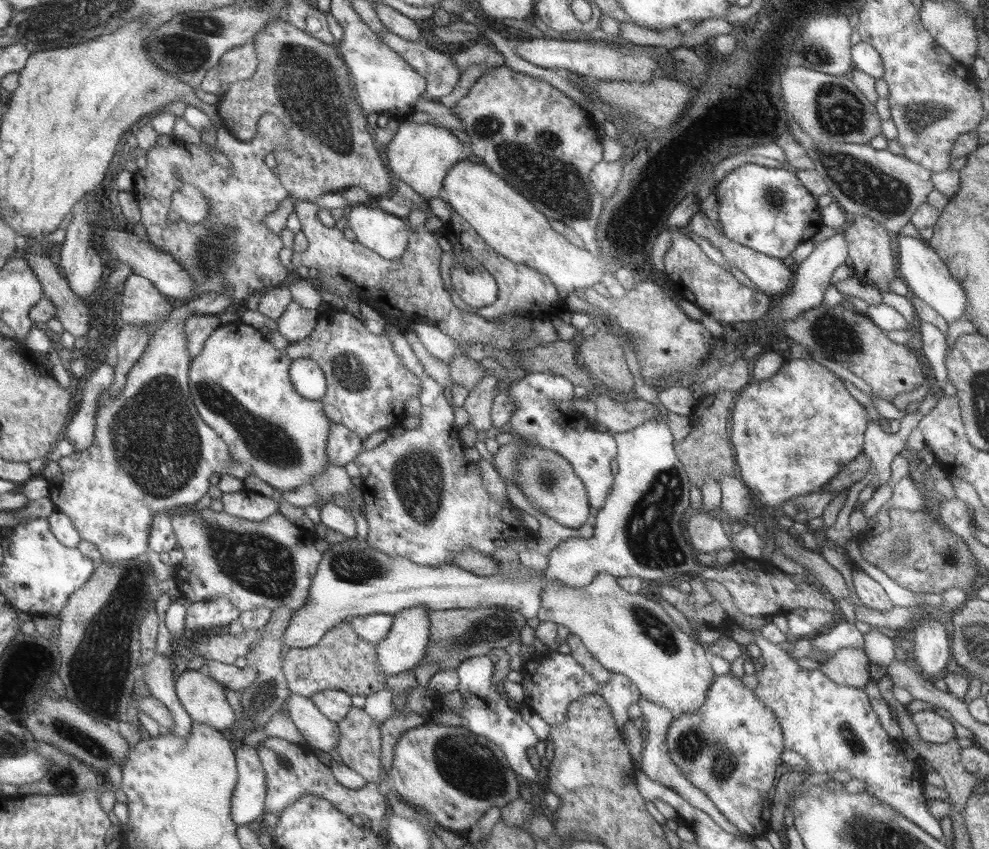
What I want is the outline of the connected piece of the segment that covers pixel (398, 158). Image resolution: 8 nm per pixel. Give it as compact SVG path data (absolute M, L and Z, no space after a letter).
M407 119L395 130L391 141L385 146L385 155L393 175L426 200L438 198L442 194L443 180L448 170L461 160L468 159L464 143L450 129L430 123L418 124Z

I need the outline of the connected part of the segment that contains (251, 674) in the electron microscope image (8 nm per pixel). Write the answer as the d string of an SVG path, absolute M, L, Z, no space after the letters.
M207 660L202 668L208 675L220 681L220 684L230 690L240 691L252 684L257 677L258 669L246 665L244 668L236 667L234 664L222 664L214 660Z

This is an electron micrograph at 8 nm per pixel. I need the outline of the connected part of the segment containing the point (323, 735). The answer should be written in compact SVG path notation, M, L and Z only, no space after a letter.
M291 692L286 706L288 716L304 737L306 746L313 747L322 755L327 755L338 747L341 735L339 723L324 716L315 701Z

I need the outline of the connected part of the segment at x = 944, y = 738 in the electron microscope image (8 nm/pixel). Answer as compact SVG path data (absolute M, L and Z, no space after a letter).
M934 711L914 712L911 717L919 730L919 735L928 742L947 743L956 735L952 722Z

